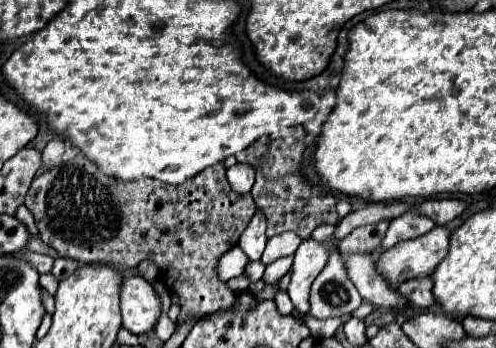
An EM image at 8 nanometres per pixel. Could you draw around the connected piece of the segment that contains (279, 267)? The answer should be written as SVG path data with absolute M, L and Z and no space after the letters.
M281 257L281 259L273 261L273 263L269 263L269 265L267 265L267 269L265 269L263 279L265 279L267 283L277 283L285 273L289 273L291 263L293 263L293 259L291 259L291 257Z

